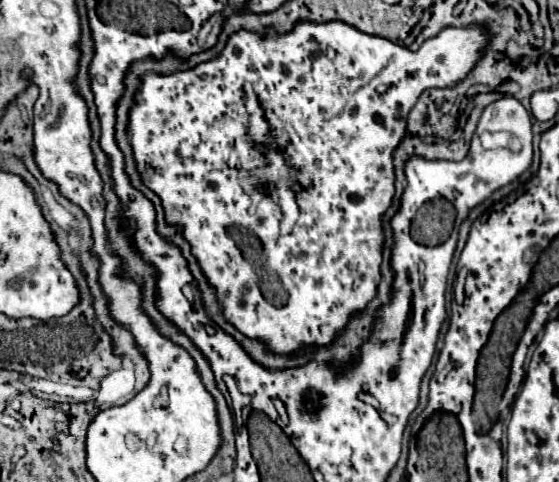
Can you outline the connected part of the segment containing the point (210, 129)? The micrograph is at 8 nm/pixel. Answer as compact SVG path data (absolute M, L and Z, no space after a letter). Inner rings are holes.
M296 21L294 29L288 31L288 33L260 35L256 31L240 29L238 33L228 37L228 43L226 43L224 51L216 59L198 63L196 67L186 69L186 71L178 71L178 73L144 73L140 77L140 87L134 93L134 105L128 111L128 137L130 137L132 151L134 151L136 165L139 171L142 172L150 168L154 170L147 186L160 197L166 223L182 229L182 235L190 243L192 255L196 257L204 277L216 289L216 299L222 307L224 319L232 327L236 327L242 335L246 335L250 339L262 341L266 351L270 351L274 355L294 357L304 347L314 347L316 351L322 351L326 345L330 345L334 339L338 339L342 335L344 327L348 325L348 321L354 315L358 315L366 309L366 305L376 297L378 285L382 281L380 265L382 265L384 245L372 245L372 241L360 241L360 237L356 237L356 241L352 241L352 233L354 231L364 231L364 225L374 225L374 227L382 225L384 213L392 205L394 181L396 181L394 165L392 165L392 153L400 145L400 141L404 139L404 133L406 133L406 127L408 127L408 113L414 107L414 103L418 101L420 93L428 87L450 87L450 85L456 85L458 81L462 81L468 75L468 71L474 67L474 63L480 59L480 49L486 47L488 39L490 37L476 25L460 27L460 29L448 27L440 35L436 35L434 39L428 39L418 51L408 51L406 47L400 47L400 45L396 45L396 43L384 39L384 37L360 33L360 29L356 29L354 25L348 25L344 21L324 21L320 25L316 25L316 21ZM328 47L333 47L336 51L334 60L330 60L324 53ZM244 81L250 81L254 85L254 91L256 91L262 107L266 109L266 119L270 123L270 135L274 139L272 147L286 149L284 151L286 161L292 163L298 169L298 177L306 185L306 189L298 191L298 205L300 205L302 213L300 213L300 217L298 217L290 235L280 235L278 221L282 219L282 209L280 209L278 197L274 193L274 187L268 185L268 195L258 205L252 205L250 197L246 195L246 191L242 189L242 185L238 181L238 171L240 169L250 171L250 169L256 169L260 165L266 165L266 155L260 149L256 149L256 143L250 139L250 133L248 133L248 113L246 113L244 89L242 89ZM346 231L350 231L348 241L344 241Z

